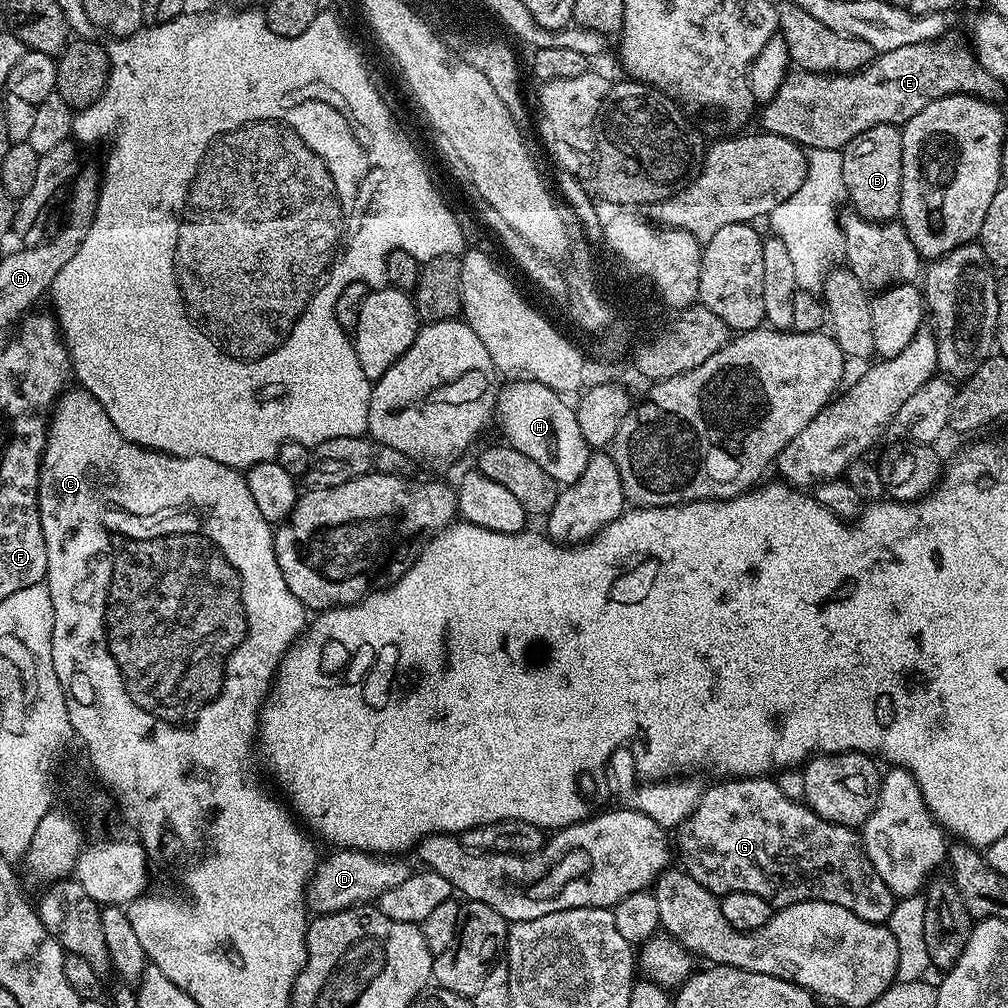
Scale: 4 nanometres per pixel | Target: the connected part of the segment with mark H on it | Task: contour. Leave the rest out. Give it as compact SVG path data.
M516 378L511 382L513 384L508 384L496 392L494 424L500 427L500 432L504 435L501 437L510 447L522 450L526 458L534 458L534 462L538 462L538 466L542 466L542 470L546 470L546 474L550 474L550 478L554 478L557 485L567 486L578 482L578 478L582 478L582 470L586 470L590 449L582 438L575 407L571 403L563 404L561 394L542 382L529 378Z

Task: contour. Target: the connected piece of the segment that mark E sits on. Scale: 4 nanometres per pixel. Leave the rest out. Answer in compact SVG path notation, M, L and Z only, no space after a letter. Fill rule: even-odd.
M927 40L921 44L911 44L910 46L898 46L898 50L890 50L889 52L881 52L876 59L866 67L861 68L858 72L851 74L825 74L823 72L802 72L799 70L789 71L788 77L782 82L782 86L778 86L778 94L770 101L763 105L764 108L760 112L760 128L766 132L774 132L778 136L785 136L787 140L793 140L794 143L803 146L805 149L821 148L822 150L830 150L835 148L843 150L854 138L858 138L858 134L862 134L866 130L870 130L879 124L894 124L902 126L910 118L914 118L914 114L918 114L918 110L926 110L926 106L930 106L930 102L934 102L943 96L976 96L979 100L987 100L989 102L999 101L1000 88L1002 81L994 74L990 74L987 68L981 66L979 60L967 47L959 48L956 44L944 44L945 42L933 42Z

